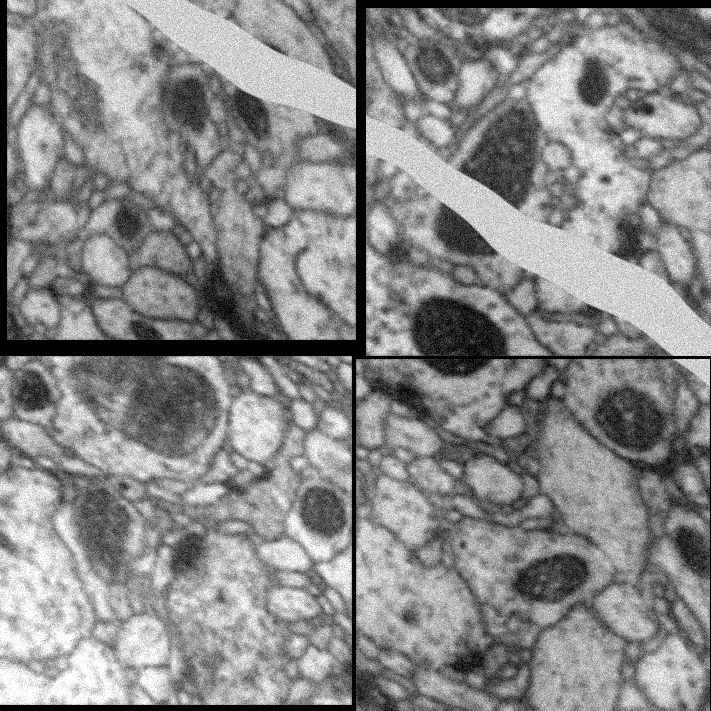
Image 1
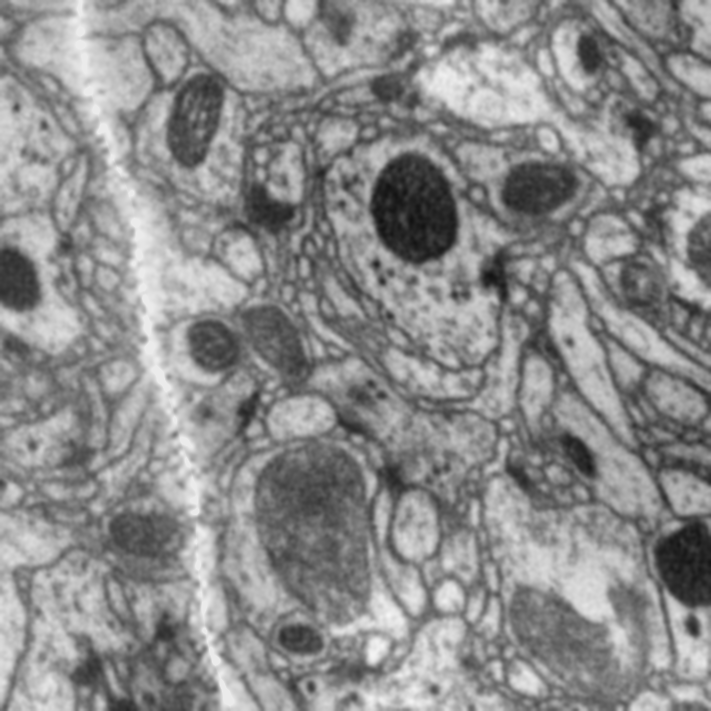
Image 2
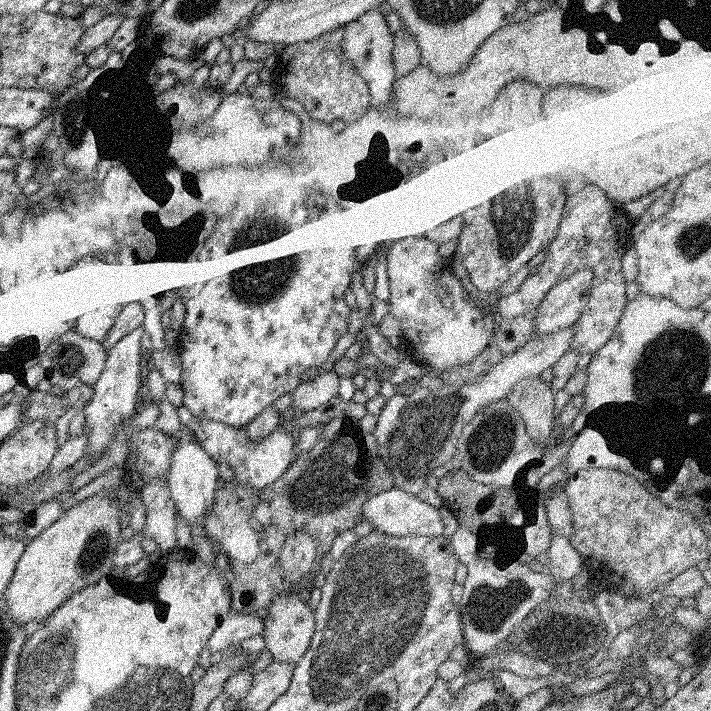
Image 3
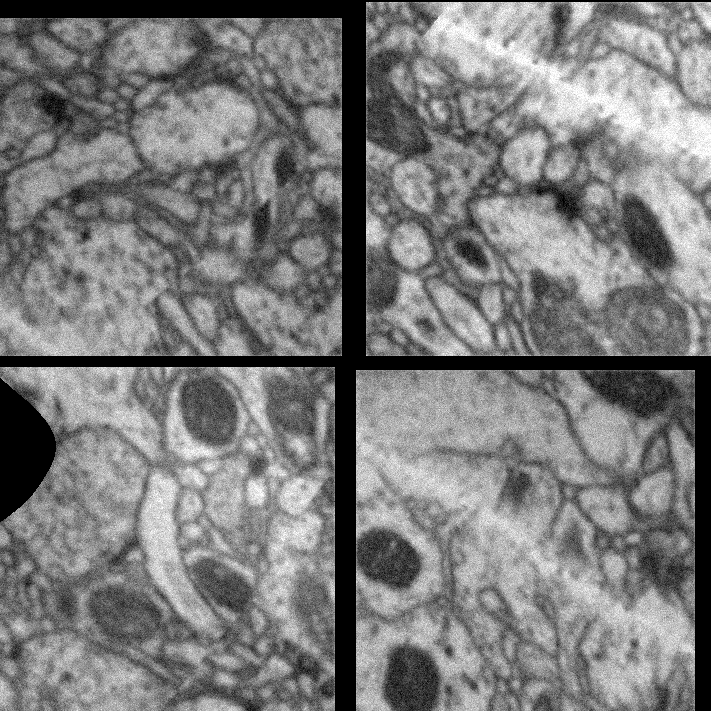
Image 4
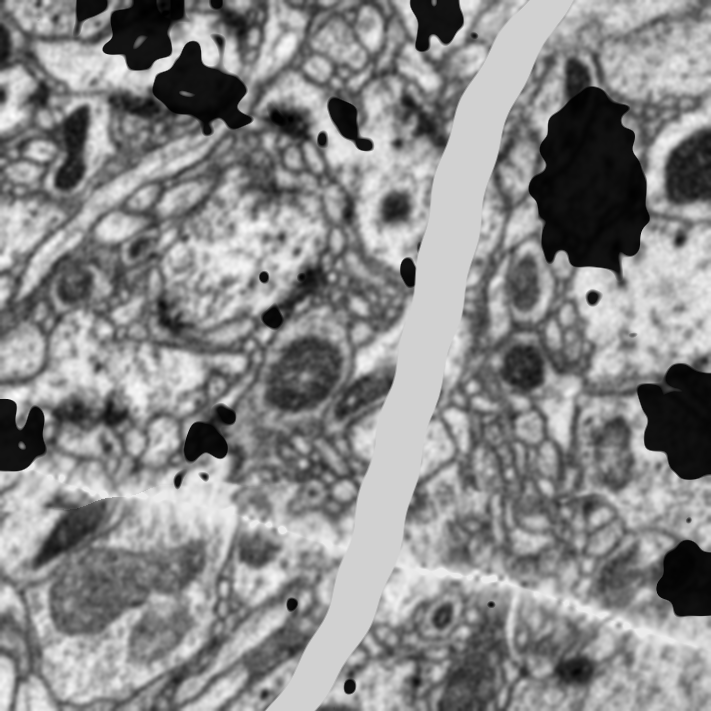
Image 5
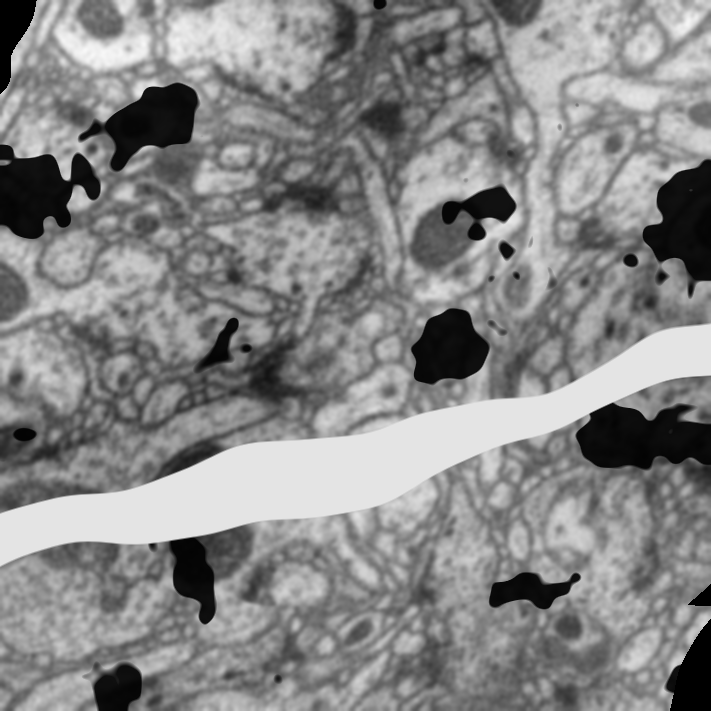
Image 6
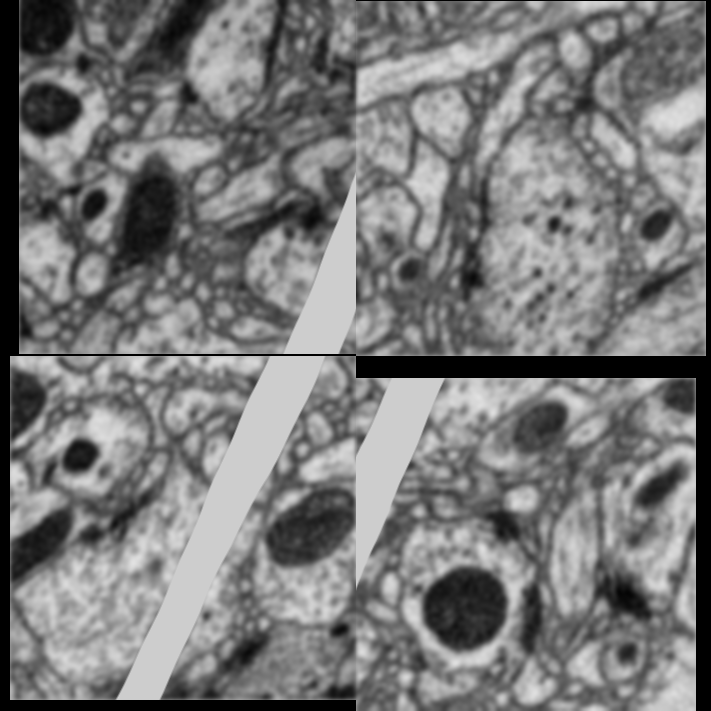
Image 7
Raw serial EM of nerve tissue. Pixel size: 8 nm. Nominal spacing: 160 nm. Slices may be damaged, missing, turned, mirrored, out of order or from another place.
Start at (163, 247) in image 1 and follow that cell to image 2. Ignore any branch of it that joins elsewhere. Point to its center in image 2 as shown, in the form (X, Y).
(458, 555)

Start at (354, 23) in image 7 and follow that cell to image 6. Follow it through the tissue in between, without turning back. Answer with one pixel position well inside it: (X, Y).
(481, 44)

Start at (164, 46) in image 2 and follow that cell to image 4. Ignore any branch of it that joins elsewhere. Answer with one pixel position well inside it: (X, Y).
(532, 496)

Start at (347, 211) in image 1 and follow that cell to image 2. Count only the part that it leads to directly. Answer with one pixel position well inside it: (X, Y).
(497, 398)

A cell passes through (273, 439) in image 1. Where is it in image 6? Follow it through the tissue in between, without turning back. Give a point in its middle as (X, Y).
(409, 505)

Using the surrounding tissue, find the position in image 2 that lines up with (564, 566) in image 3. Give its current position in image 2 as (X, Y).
(128, 465)

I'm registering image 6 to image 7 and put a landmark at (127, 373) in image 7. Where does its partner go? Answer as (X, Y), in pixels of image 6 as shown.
(89, 319)

